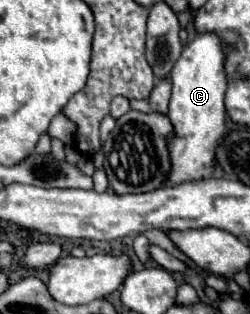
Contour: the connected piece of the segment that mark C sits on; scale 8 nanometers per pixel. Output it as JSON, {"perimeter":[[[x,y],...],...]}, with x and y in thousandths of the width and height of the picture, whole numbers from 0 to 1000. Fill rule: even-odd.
{"perimeter":[[[792,105],[728,162],[720,188],[688,220],[688,315],[672,373],[696,398],[696,436],[680,443],[688,545],[664,589],[728,576],[816,570],[848,557],[856,475],[896,430],[896,296],[904,296],[904,226],[896,201],[936,143],[896,137],[872,105]]]}

